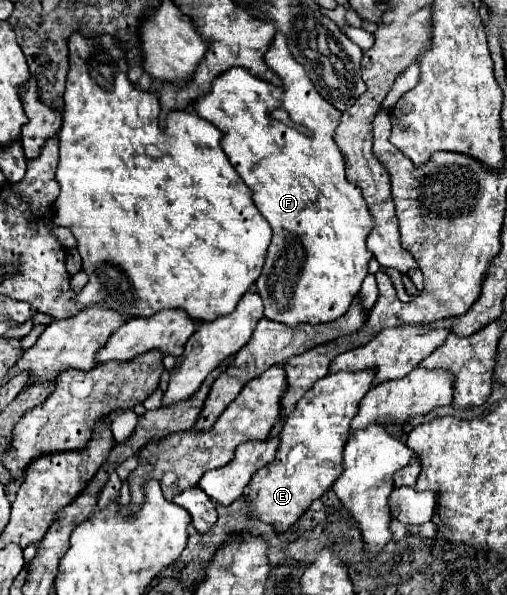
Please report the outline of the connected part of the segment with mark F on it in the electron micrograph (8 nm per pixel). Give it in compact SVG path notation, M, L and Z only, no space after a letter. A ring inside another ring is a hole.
M281 32L275 34L275 40L265 54L265 64L279 76L279 86L253 76L241 66L235 66L233 76L215 78L211 90L199 96L193 102L193 108L201 118L211 120L225 134L221 146L229 156L233 168L253 190L253 202L273 230L265 266L255 284L265 302L263 316L287 324L321 324L343 316L351 300L361 290L361 282L367 276L367 264L373 258L373 254L365 246L365 238L371 232L371 214L363 202L363 196L359 194L359 188L345 180L343 156L333 142L333 132L339 124L341 112L317 92L305 68L293 58L287 38L283 38ZM279 108L287 110L289 118L297 126L307 128L311 136L303 134L299 128L285 126L283 122L275 120L271 112Z

